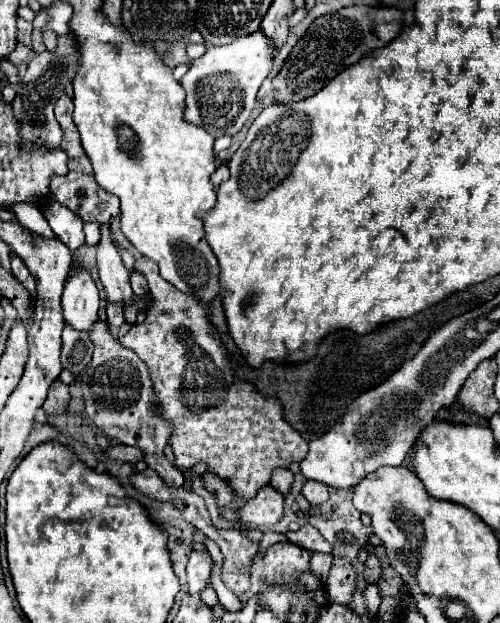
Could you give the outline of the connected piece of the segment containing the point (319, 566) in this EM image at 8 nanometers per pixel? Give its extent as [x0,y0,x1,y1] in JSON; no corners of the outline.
[310,552,332,584]

